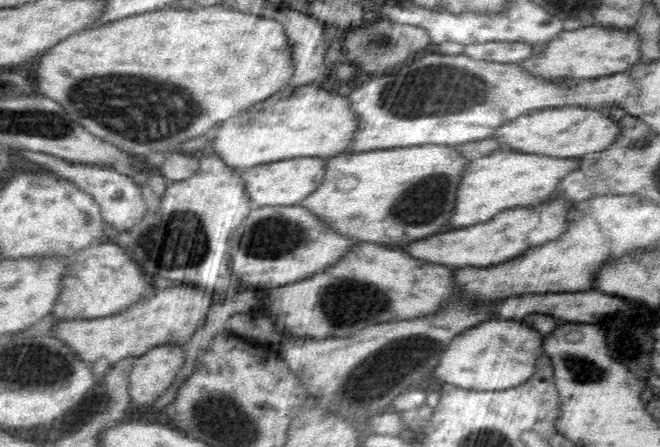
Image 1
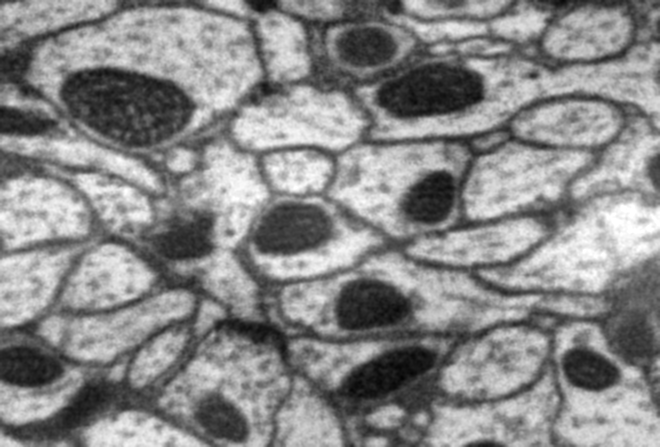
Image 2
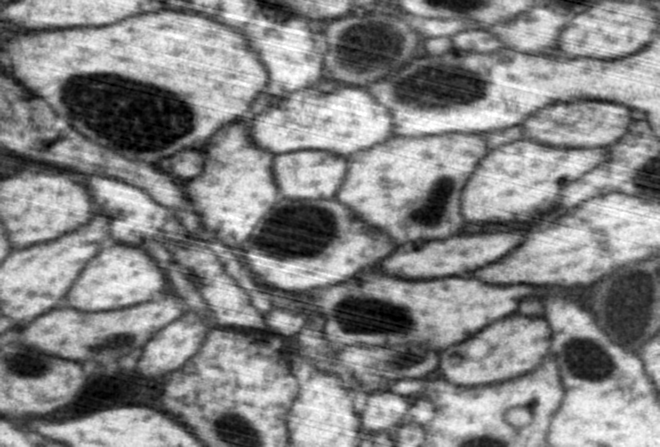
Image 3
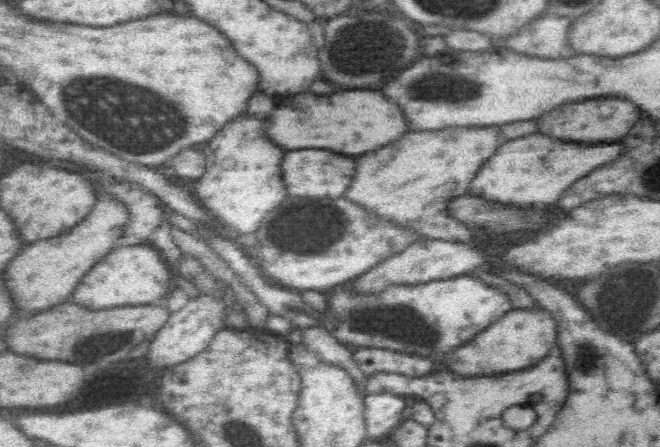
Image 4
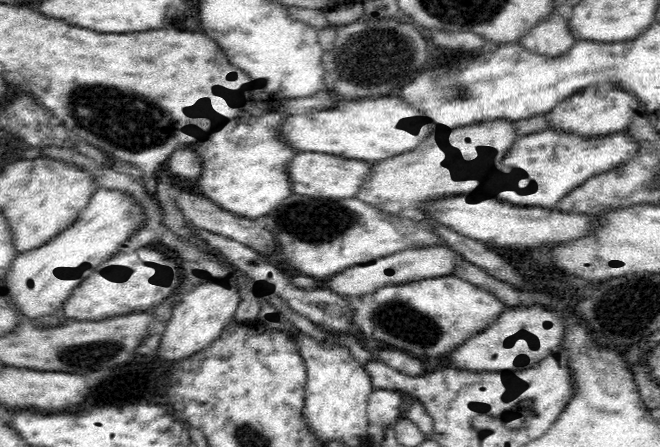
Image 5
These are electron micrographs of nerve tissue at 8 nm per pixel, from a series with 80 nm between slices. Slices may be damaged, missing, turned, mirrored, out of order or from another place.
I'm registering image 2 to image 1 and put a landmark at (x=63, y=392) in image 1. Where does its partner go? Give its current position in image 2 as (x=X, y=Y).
(x=58, y=394)

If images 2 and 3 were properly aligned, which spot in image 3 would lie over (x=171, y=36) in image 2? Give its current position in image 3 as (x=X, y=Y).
(x=178, y=43)

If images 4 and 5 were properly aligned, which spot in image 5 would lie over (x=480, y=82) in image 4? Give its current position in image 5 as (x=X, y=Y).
(x=484, y=82)

